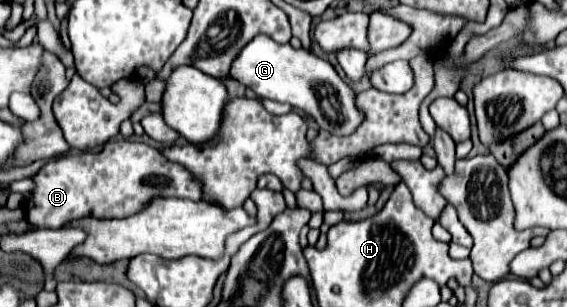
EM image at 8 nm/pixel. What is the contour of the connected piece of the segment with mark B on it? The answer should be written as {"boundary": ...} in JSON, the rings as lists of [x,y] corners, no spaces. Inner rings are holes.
{"boundary":[[[117,139],[117,141],[107,141],[101,151],[71,151],[71,155],[63,155],[61,159],[49,161],[43,165],[35,175],[35,191],[27,199],[27,221],[39,229],[61,229],[67,221],[73,219],[83,219],[83,217],[97,217],[97,219],[111,219],[111,217],[127,217],[143,209],[151,197],[181,197],[181,199],[191,199],[191,201],[201,201],[203,199],[203,189],[201,181],[189,173],[179,163],[173,163],[161,153],[145,143],[139,141],[127,141],[127,139]]]}

